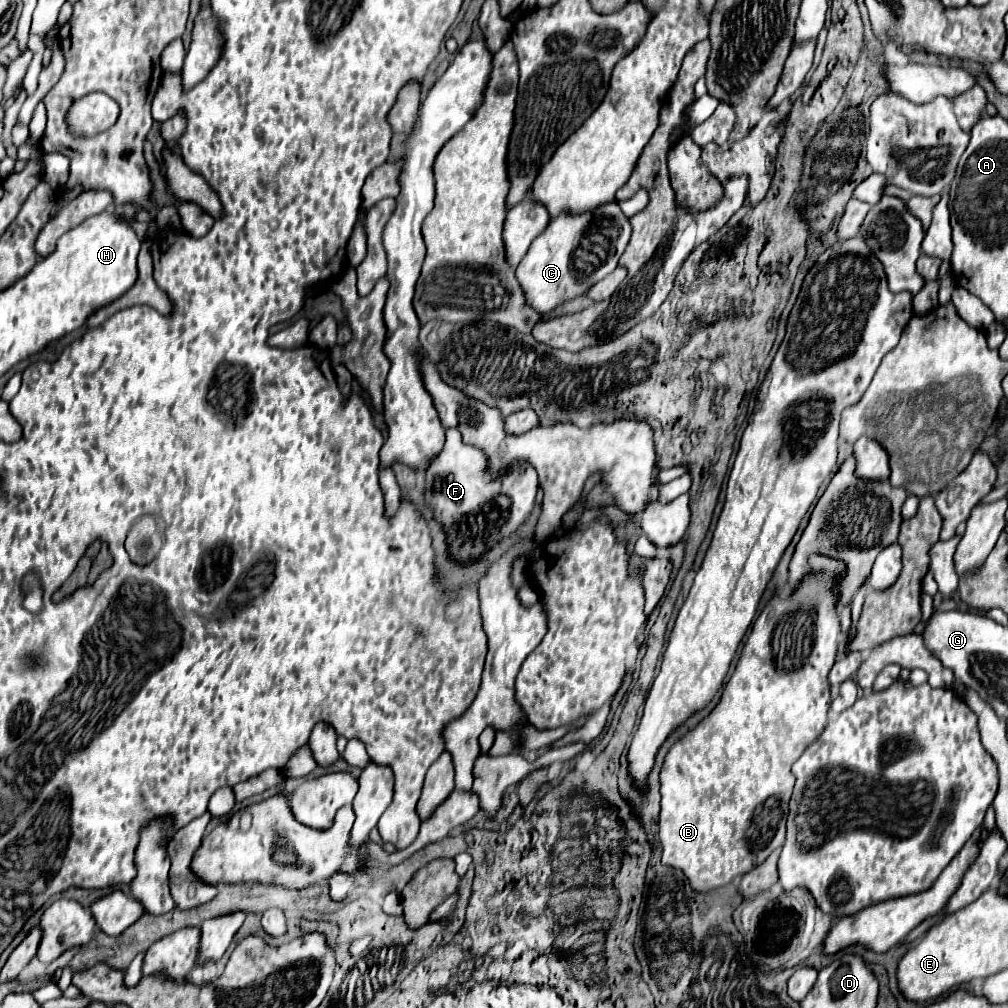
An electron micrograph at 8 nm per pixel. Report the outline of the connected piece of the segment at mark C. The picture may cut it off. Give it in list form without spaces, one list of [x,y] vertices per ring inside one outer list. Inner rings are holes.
[[[609,202],[609,204],[603,204],[603,206],[599,206],[597,208],[597,212],[587,212],[587,214],[581,214],[581,216],[571,216],[571,214],[561,214],[559,218],[555,218],[555,220],[551,220],[549,222],[549,226],[547,226],[547,230],[541,234],[541,236],[537,236],[535,238],[535,242],[531,244],[531,248],[529,248],[529,252],[527,252],[527,256],[523,258],[523,262],[517,266],[517,272],[515,272],[515,276],[517,276],[517,280],[519,280],[519,284],[521,284],[521,290],[525,292],[525,302],[529,304],[529,308],[533,308],[535,312],[539,312],[539,314],[547,314],[547,312],[551,312],[553,308],[557,308],[559,304],[563,304],[563,302],[567,302],[567,300],[573,300],[573,298],[577,298],[577,296],[581,296],[591,284],[595,284],[595,282],[599,282],[599,280],[603,280],[607,274],[611,274],[613,270],[615,270],[615,266],[617,266],[617,262],[619,262],[619,258],[621,258],[621,254],[623,254],[623,250],[625,250],[625,246],[627,246],[627,242],[629,242],[629,236],[631,236],[631,226],[629,226],[629,218],[621,212],[621,208],[619,208],[619,204],[617,202]],[[587,230],[589,230],[589,234],[601,234],[601,252],[591,252],[591,250],[587,250],[589,246],[585,246],[583,248],[583,244],[581,244],[581,240],[583,240],[583,234],[587,234]]]

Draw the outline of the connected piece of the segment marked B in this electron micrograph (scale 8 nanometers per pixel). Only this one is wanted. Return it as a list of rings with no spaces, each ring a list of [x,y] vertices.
[[[821,554],[809,556],[809,566],[815,572],[809,572],[791,594],[781,596],[779,592],[775,592],[771,596],[771,600],[763,606],[761,614],[753,622],[751,634],[747,638],[747,644],[741,650],[741,656],[739,656],[737,666],[735,666],[735,672],[729,678],[729,682],[725,684],[725,688],[723,688],[721,700],[711,710],[711,714],[707,714],[683,738],[679,738],[671,746],[667,756],[665,756],[665,762],[663,762],[663,768],[661,768],[661,794],[663,794],[663,798],[661,798],[661,818],[659,818],[659,838],[661,838],[661,846],[663,846],[663,864],[683,870],[683,874],[691,882],[691,888],[697,890],[697,892],[707,892],[707,890],[713,890],[713,888],[729,884],[735,876],[753,870],[775,848],[783,846],[785,832],[787,832],[789,800],[791,800],[791,792],[793,792],[793,784],[795,784],[795,776],[791,774],[791,764],[825,730],[827,710],[829,710],[829,704],[831,704],[831,692],[829,692],[827,674],[829,674],[829,670],[831,670],[831,666],[835,662],[837,644],[839,644],[839,632],[841,632],[841,624],[839,624],[839,582],[845,576],[847,566],[845,566],[845,562],[841,562],[837,558],[821,556]]]

